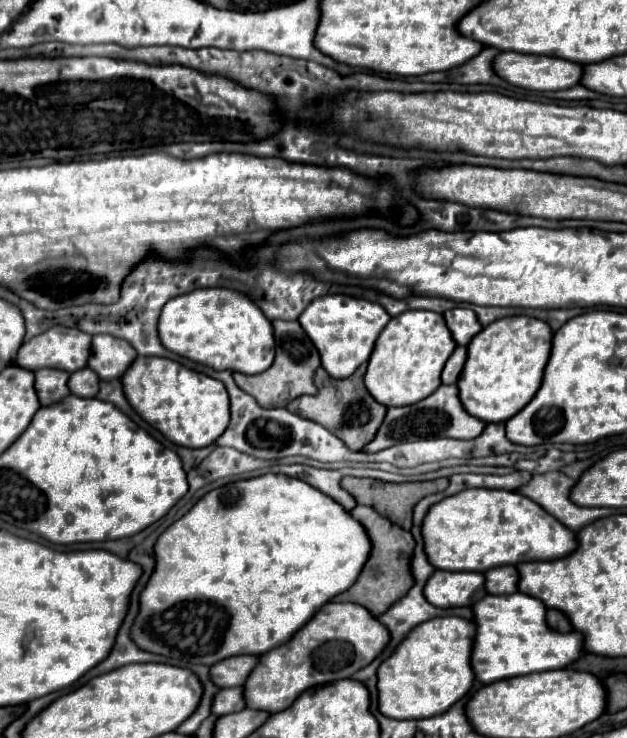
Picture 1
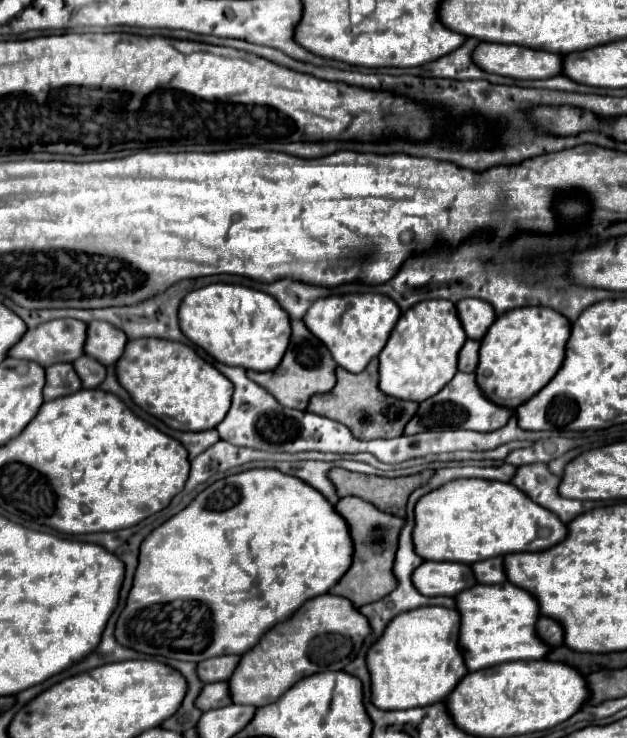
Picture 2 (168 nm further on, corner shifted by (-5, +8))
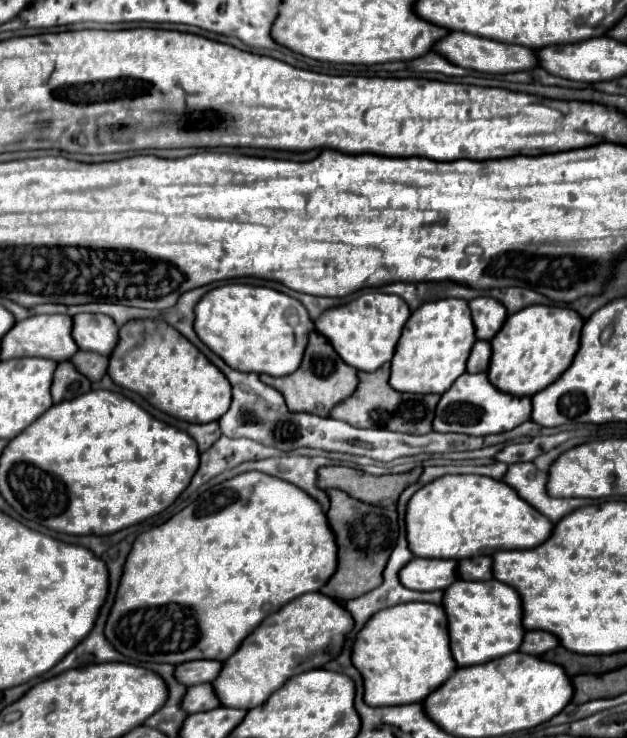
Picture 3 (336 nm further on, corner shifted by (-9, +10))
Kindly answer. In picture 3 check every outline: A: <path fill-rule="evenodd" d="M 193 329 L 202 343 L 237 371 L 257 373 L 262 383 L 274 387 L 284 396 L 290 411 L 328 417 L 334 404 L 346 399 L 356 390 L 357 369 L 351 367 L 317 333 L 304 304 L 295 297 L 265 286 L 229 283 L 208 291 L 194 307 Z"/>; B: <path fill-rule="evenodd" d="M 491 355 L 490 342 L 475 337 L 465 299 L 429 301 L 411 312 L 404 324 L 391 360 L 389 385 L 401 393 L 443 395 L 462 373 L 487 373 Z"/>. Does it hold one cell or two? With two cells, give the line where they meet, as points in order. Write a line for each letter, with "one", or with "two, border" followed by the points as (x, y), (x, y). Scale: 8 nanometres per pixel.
A: two, border (314, 330), (307, 336), (301, 360), (293, 371), (281, 376), (264, 372), (258, 375)
B: two, border (477, 340), (469, 350), (466, 359), (467, 371)

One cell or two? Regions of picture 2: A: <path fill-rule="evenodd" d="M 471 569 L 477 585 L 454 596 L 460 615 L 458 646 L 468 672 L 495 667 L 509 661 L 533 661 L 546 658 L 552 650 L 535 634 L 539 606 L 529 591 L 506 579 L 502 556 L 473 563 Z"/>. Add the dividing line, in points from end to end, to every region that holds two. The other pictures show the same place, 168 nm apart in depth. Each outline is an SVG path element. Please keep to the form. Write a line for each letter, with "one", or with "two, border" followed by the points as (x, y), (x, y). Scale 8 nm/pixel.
A: two, border (506, 581), (491, 583), (477, 584)

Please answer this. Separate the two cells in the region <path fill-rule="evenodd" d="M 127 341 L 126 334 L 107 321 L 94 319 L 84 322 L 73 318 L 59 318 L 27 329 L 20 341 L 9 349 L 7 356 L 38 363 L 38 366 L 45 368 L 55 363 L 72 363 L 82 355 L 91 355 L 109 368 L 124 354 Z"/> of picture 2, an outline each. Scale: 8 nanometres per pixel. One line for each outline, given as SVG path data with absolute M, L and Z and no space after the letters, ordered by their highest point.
M59 318L42 323L27 329L20 341L9 349L7 356L38 363L38 366L44 368L55 363L72 363L85 355L86 328L87 322L73 318Z
M94 319L87 322L84 353L109 368L124 354L127 341L128 337L121 329L107 321Z

